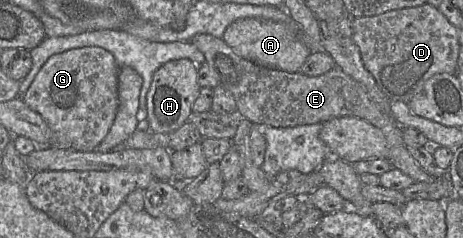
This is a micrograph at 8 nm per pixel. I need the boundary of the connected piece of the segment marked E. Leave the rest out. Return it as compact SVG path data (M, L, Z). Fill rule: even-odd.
M197 34L190 42L204 54L205 62L216 71L219 85L233 95L237 111L252 124L284 128L324 123L343 116L357 117L382 131L388 146L387 161L392 168L409 176L414 183L434 181L435 178L428 175L407 151L399 125L392 116L383 114L363 87L339 67L335 66L320 76L289 73L246 60L237 55L222 38L210 34Z

